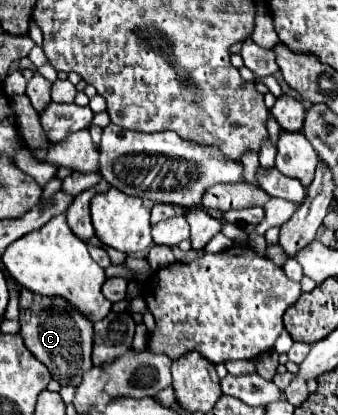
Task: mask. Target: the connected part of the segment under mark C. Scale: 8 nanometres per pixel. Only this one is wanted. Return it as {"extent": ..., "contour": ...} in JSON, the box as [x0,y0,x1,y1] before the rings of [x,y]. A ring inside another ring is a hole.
{"extent":[20,294,92,386],"contour":[[[20,294],[20,324],[22,338],[28,350],[50,370],[50,376],[60,382],[60,386],[78,386],[82,374],[92,368],[92,322],[80,318],[76,310],[68,310],[60,298],[40,298],[38,294]]]}

